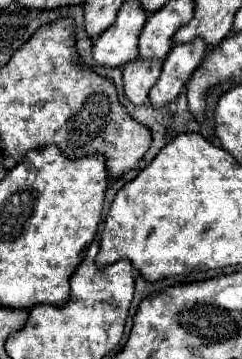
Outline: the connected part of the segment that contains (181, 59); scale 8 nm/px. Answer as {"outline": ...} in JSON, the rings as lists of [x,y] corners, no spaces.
{"outline":[[[193,40],[195,44],[175,44],[163,62],[161,76],[149,92],[153,106],[167,106],[185,88],[191,74],[203,62],[207,46],[203,40]]]}

